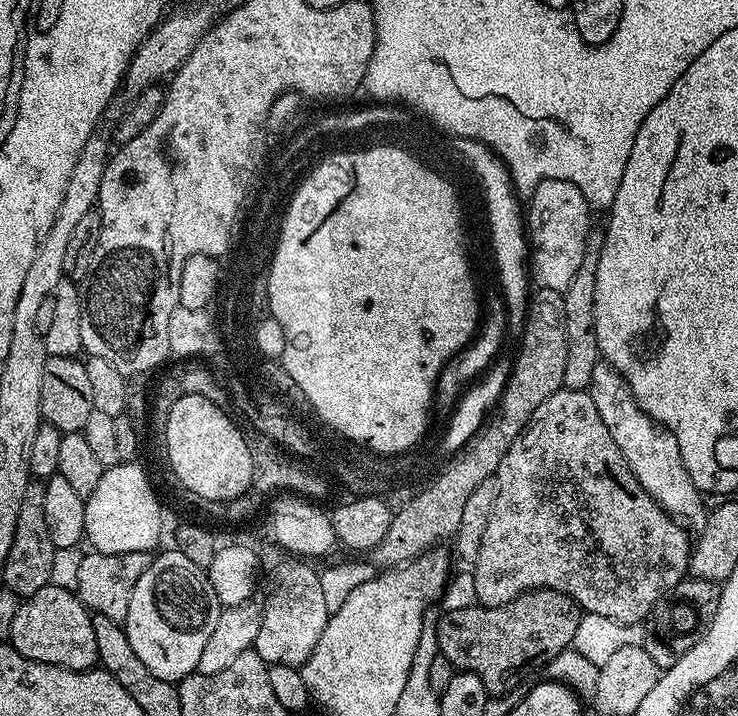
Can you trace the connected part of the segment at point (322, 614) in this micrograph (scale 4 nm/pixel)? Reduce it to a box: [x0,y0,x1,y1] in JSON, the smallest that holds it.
[254,558,330,669]

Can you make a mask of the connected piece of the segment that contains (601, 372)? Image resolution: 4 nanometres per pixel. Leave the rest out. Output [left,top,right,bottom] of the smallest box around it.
[586,366,709,534]

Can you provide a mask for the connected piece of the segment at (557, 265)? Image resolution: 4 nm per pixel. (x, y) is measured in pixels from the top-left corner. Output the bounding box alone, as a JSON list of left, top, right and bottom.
[526,180,594,292]

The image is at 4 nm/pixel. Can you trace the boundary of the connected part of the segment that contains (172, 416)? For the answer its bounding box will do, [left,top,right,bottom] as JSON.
[164,396,254,502]

